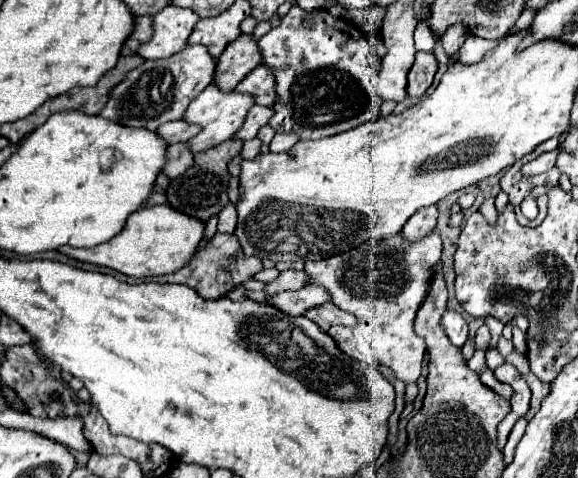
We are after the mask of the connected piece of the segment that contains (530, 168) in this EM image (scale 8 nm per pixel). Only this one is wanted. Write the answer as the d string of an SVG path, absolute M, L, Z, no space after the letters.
M556 148L555 150L543 153L536 159L526 163L521 168L522 175L534 176L549 171L549 169L555 166L559 151L560 149Z

